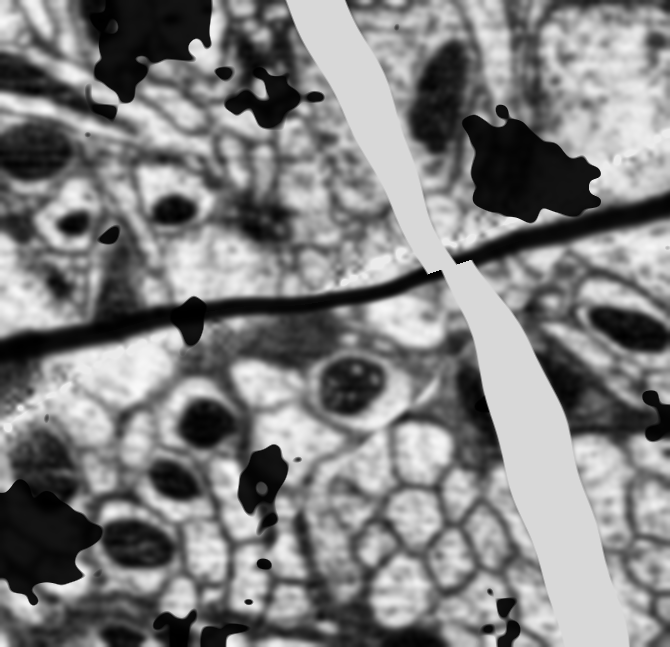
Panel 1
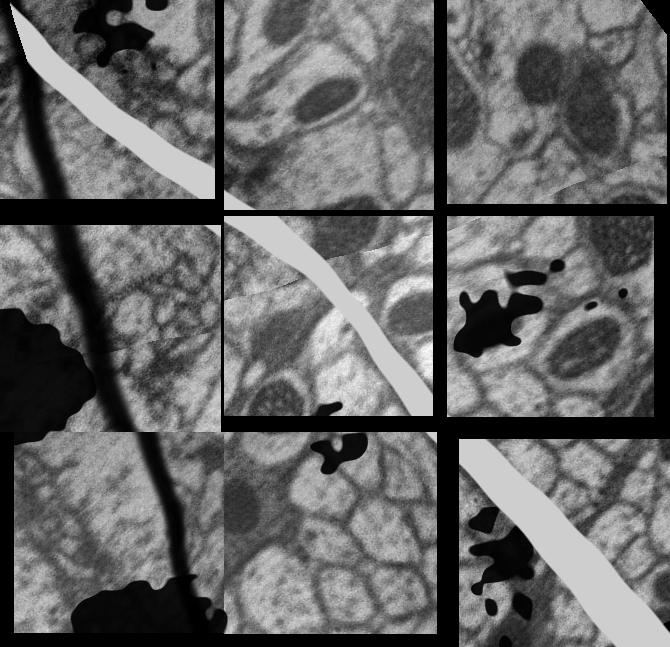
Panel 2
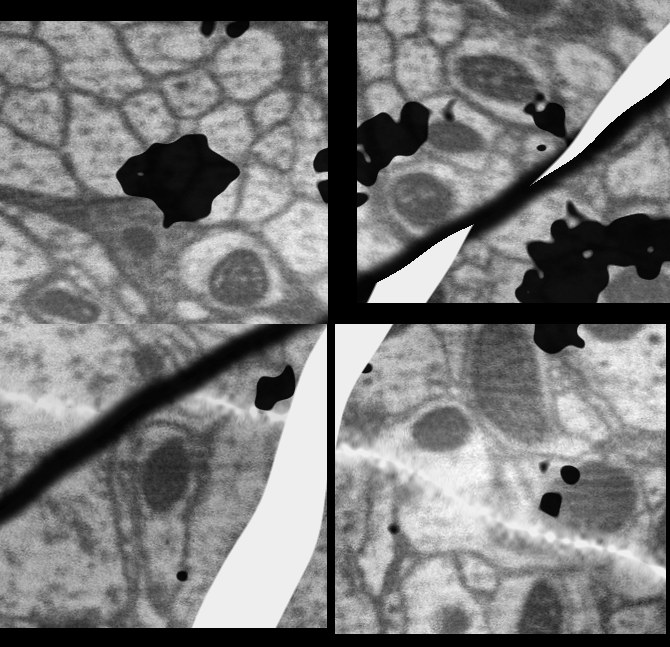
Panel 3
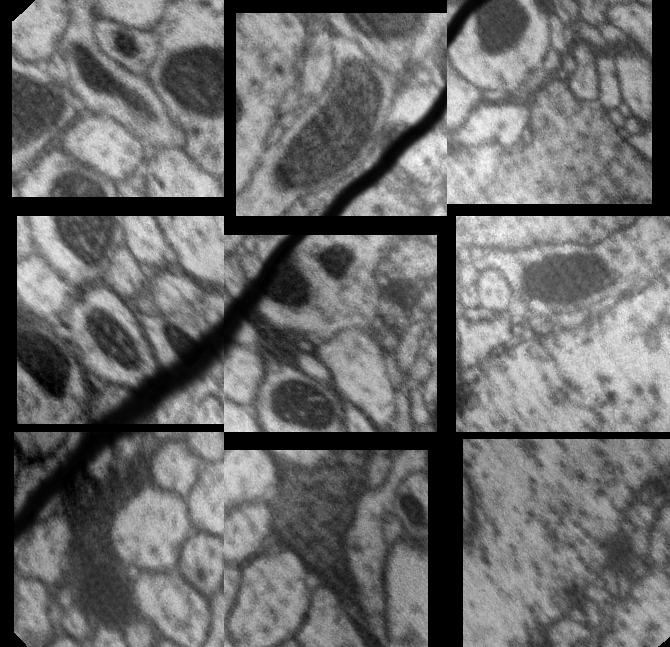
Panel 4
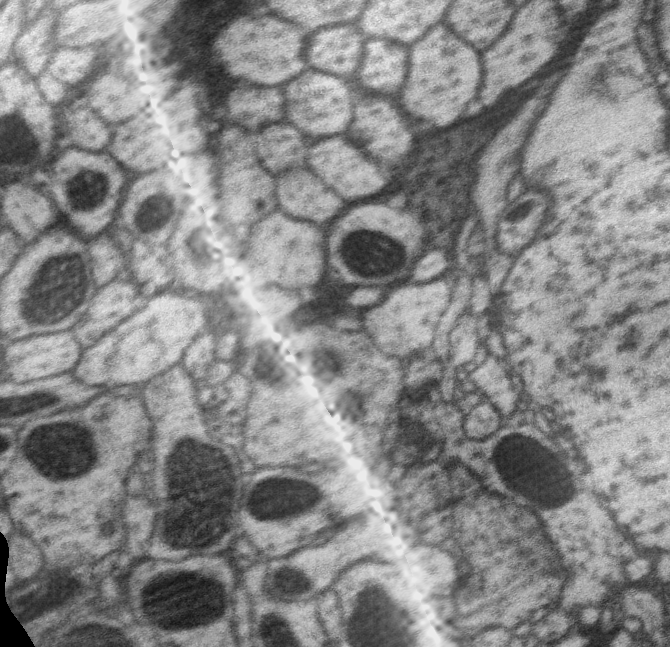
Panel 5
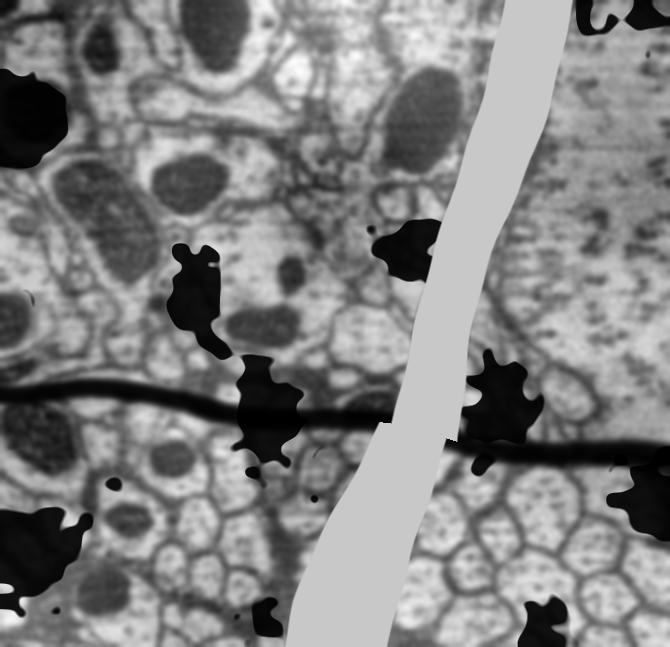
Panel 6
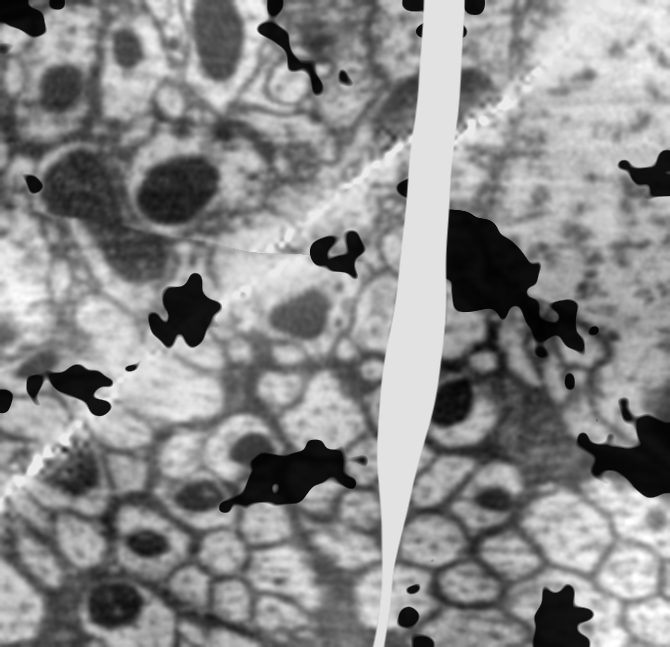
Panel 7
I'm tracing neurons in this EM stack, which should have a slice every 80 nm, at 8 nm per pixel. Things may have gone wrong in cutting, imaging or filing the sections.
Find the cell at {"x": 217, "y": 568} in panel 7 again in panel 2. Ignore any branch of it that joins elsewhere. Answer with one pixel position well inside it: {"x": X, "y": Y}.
{"x": 514, "y": 393}

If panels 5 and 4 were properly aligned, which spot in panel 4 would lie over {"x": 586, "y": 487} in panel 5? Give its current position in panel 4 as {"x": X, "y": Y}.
{"x": 618, "y": 288}

